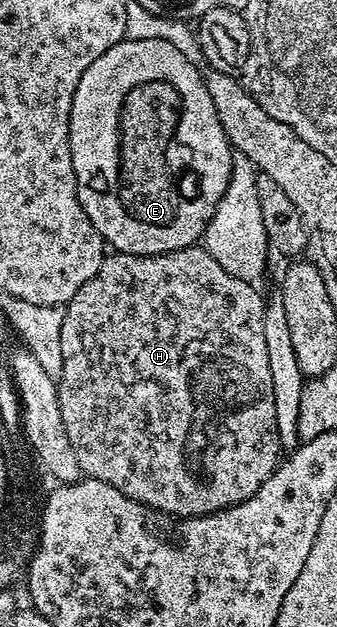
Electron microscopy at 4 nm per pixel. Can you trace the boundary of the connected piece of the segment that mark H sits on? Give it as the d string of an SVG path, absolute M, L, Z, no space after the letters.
M202 246L161 252L159 256L114 252L103 259L100 270L96 270L96 274L88 278L88 282L84 282L84 286L80 286L80 290L76 290L74 297L64 305L64 322L60 333L63 369L56 379L64 430L83 473L89 479L108 482L108 486L116 486L116 490L137 504L145 504L155 513L171 512L177 518L207 516L231 508L252 498L252 494L264 486L280 463L280 447L272 373L264 338L264 296L258 291L255 285L228 274L228 270L224 270L224 266L220 266L220 262L216 262L216 258L212 258L212 254Z

